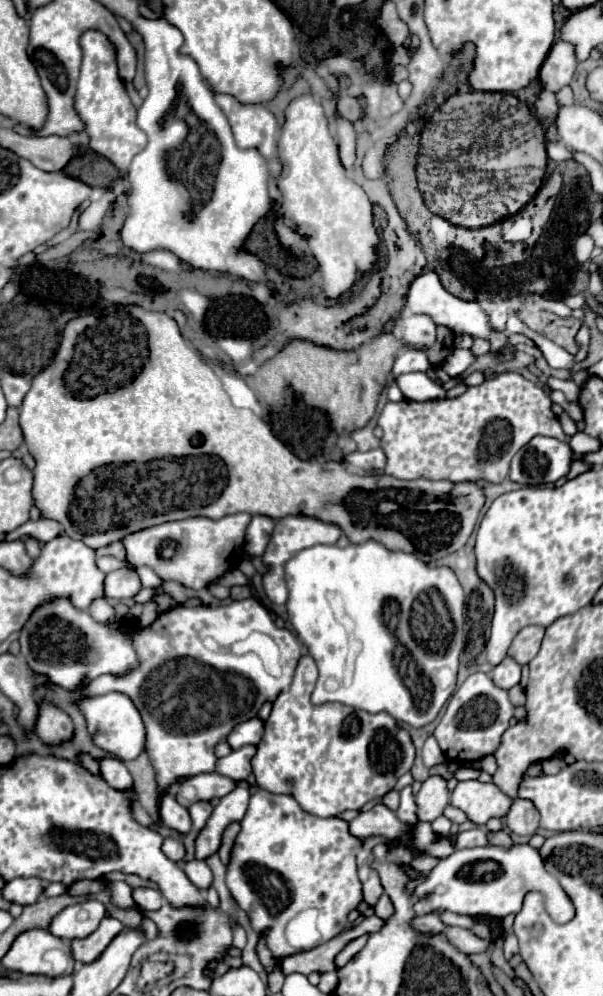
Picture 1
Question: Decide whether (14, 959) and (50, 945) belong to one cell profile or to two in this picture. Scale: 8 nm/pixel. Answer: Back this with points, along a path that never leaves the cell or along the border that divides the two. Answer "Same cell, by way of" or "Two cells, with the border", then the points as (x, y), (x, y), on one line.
Same cell, by way of (31, 950)

